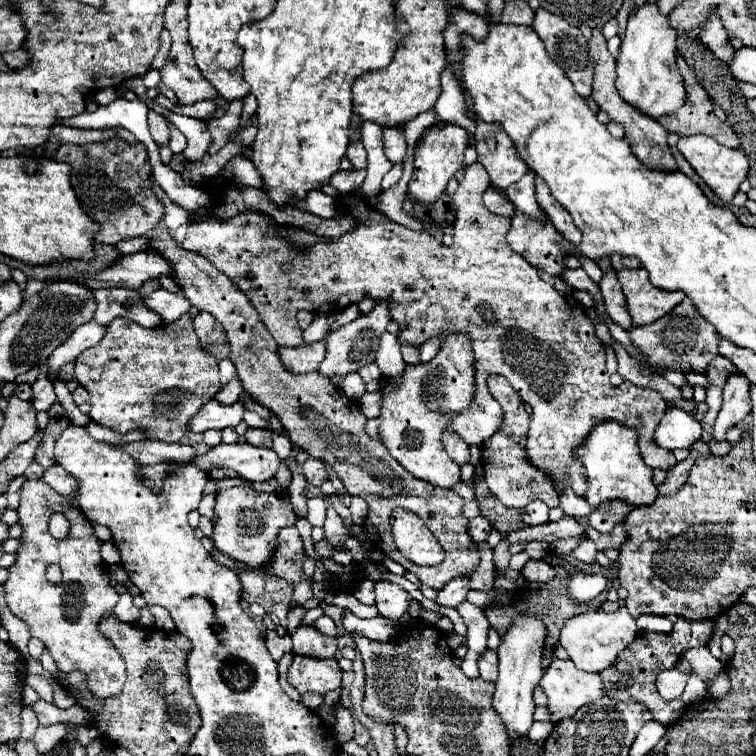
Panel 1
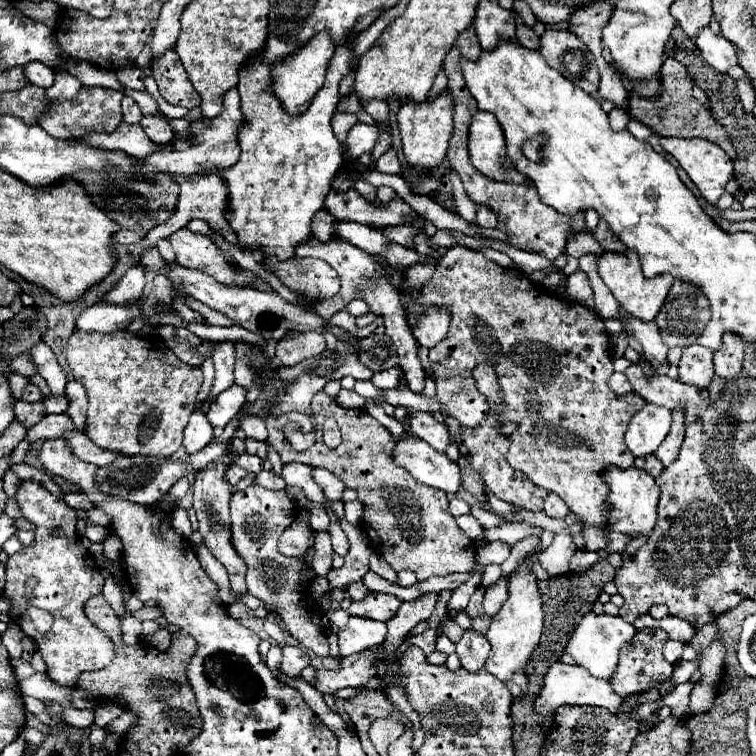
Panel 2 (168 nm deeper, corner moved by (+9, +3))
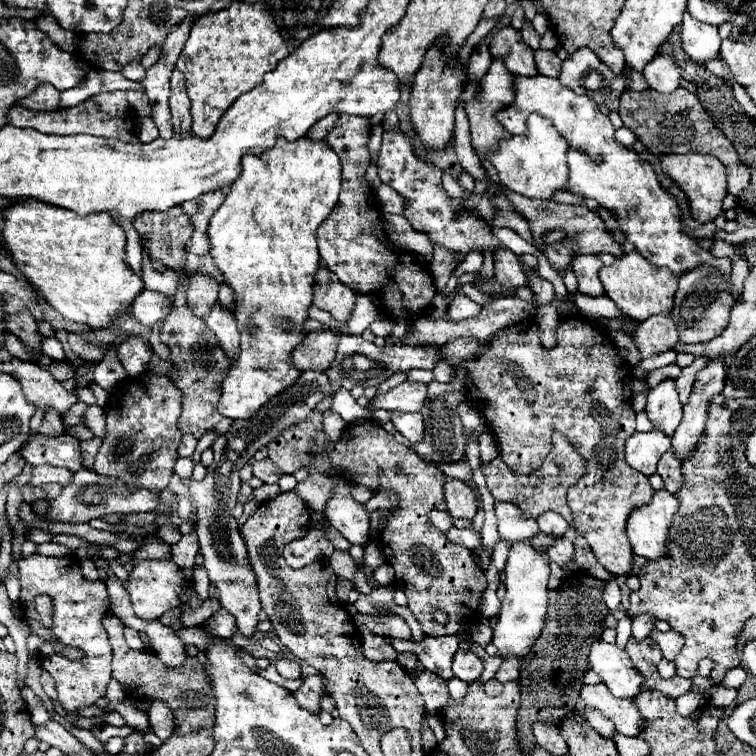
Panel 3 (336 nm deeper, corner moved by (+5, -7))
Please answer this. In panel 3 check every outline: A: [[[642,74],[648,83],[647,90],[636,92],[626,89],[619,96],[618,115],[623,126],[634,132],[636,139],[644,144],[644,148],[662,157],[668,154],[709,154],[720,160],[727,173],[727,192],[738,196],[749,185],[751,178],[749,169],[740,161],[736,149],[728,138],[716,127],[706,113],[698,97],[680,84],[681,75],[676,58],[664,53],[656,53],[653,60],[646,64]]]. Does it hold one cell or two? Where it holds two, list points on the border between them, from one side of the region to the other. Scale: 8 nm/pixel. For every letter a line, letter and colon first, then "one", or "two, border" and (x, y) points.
A: two, border (680, 86), (669, 93), (649, 88)

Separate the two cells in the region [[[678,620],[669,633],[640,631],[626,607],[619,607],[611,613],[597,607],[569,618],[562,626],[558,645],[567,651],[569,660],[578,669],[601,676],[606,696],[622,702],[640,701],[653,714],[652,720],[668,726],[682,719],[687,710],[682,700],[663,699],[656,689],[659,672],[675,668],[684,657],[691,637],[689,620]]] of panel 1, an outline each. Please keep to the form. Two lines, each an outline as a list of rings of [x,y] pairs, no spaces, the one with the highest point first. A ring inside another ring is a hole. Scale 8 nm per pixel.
[[[597,607],[582,615],[569,618],[562,626],[558,645],[567,651],[569,660],[573,661],[578,669],[598,674],[617,662],[619,654],[634,641],[639,632],[636,620],[631,617],[626,607],[619,607],[617,611],[611,613]]]
[[[678,620],[669,633],[640,631],[634,641],[619,654],[617,662],[598,673],[603,680],[606,696],[622,702],[640,701],[653,714],[652,720],[666,726],[677,723],[687,710],[682,700],[663,699],[656,689],[656,677],[659,672],[675,668],[677,662],[684,657],[691,637],[689,620]]]

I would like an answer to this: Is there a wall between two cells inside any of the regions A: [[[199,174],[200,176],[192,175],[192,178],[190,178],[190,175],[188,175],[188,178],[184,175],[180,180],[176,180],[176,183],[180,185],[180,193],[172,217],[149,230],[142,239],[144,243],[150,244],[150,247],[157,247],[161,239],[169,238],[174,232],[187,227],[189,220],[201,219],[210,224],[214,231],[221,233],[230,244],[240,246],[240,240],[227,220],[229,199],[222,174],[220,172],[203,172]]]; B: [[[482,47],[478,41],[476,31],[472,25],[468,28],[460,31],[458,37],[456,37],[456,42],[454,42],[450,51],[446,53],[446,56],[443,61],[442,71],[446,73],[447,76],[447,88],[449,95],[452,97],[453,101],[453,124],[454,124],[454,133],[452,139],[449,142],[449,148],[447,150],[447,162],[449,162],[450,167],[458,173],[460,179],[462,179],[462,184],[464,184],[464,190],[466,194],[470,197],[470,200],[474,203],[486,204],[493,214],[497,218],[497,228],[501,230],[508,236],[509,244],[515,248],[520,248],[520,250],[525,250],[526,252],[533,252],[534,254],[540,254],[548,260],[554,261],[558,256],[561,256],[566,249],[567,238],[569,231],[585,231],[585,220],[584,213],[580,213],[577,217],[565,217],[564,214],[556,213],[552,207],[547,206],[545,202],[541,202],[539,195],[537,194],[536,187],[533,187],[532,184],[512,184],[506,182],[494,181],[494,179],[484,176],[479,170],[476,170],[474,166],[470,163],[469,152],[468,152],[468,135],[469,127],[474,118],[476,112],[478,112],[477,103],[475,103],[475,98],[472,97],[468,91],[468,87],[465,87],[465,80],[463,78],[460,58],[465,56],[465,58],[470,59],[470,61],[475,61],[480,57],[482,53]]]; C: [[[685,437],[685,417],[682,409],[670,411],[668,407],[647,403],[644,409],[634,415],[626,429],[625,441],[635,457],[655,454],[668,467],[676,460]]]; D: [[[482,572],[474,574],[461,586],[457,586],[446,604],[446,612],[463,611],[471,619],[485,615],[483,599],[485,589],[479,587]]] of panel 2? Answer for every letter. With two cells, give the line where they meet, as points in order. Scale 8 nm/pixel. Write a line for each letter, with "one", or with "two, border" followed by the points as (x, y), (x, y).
A: one
B: one
C: two, border (672, 411), (667, 436), (659, 444), (655, 453)
D: two, border (479, 587), (471, 594), (463, 610)

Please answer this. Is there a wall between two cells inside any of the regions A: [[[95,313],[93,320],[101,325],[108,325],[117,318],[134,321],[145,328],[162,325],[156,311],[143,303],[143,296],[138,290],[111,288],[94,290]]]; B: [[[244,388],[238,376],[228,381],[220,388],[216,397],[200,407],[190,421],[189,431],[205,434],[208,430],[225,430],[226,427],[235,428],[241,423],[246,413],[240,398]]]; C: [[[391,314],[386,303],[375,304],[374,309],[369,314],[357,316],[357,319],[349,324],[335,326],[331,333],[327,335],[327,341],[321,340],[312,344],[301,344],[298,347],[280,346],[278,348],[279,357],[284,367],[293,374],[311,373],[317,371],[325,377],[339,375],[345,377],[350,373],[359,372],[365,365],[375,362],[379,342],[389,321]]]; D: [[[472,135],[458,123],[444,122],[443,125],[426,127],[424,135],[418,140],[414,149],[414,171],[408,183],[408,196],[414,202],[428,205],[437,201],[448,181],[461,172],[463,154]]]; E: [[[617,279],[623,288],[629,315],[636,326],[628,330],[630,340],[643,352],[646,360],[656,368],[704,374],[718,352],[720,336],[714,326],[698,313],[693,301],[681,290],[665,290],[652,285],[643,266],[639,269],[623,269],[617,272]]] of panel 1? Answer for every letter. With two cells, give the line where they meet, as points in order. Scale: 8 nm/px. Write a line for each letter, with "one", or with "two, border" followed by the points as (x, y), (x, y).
A: one
B: two, border (213, 398), (225, 404), (231, 404), (235, 400), (239, 400)
C: two, border (327, 341), (325, 356), (318, 364), (317, 370)
D: one
E: two, border (685, 298), (663, 316), (649, 324), (636, 326)

